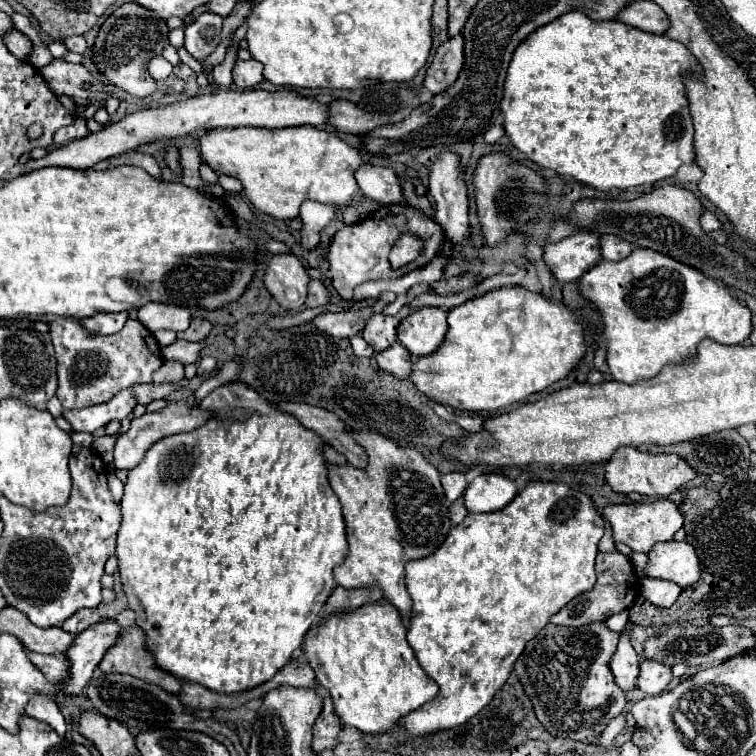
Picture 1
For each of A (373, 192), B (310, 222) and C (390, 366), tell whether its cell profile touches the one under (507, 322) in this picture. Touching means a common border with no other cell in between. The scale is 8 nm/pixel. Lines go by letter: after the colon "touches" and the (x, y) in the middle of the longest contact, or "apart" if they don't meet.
A: apart
B: apart
C: touches (410, 367)

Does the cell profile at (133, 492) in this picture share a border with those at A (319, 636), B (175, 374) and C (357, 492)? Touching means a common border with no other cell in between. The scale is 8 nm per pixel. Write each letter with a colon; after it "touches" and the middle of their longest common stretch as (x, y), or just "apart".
A: touches (312, 625)
B: apart
C: touches (343, 522)

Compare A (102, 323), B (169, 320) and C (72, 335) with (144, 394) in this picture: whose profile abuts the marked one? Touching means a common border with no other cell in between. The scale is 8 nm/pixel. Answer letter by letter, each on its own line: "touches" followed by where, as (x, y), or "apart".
A: apart
B: apart
C: touches (141, 383)

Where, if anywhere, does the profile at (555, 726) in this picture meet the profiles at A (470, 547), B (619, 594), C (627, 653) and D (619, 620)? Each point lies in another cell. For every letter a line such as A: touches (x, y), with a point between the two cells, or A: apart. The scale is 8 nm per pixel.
A: touches (527, 642)
B: touches (576, 627)
C: touches (609, 666)
D: touches (611, 630)

